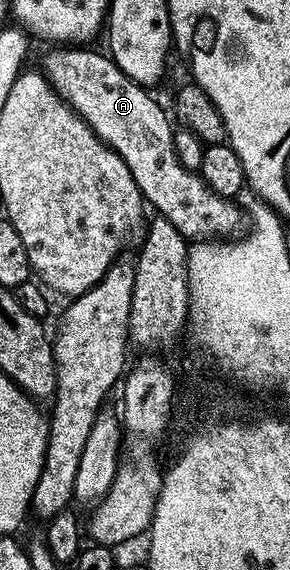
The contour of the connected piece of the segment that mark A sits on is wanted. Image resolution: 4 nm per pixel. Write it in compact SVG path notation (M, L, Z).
M52 47L48 54L44 57L44 66L42 66L42 72L48 79L49 85L52 86L53 91L57 93L64 103L72 108L76 114L80 116L82 120L96 132L96 136L112 150L115 156L121 157L121 159L126 163L126 167L130 171L130 175L134 179L134 183L140 189L140 196L145 202L148 201L150 204L156 208L155 212L159 216L166 218L170 223L174 223L174 227L178 227L178 231L186 239L193 239L192 237L220 237L216 239L228 239L231 233L236 233L240 229L240 209L235 204L235 200L229 199L227 197L219 197L216 192L206 184L205 181L200 178L199 172L193 171L189 166L182 164L178 155L176 154L174 147L174 125L168 122L168 117L164 114L164 109L151 97L149 90L138 84L136 81L132 81L124 72L118 68L114 62L112 62L111 56L107 52L101 51L101 53L95 53L94 50L88 49L92 47Z

